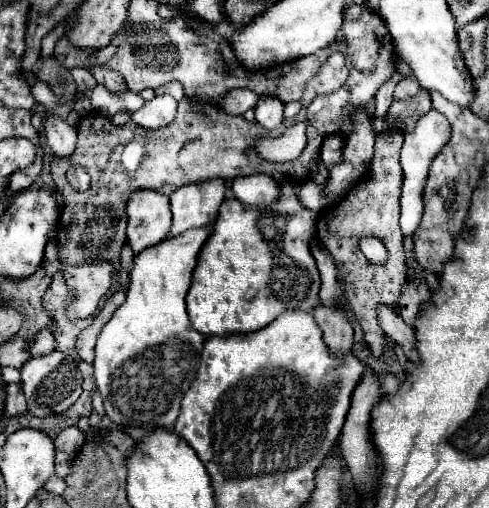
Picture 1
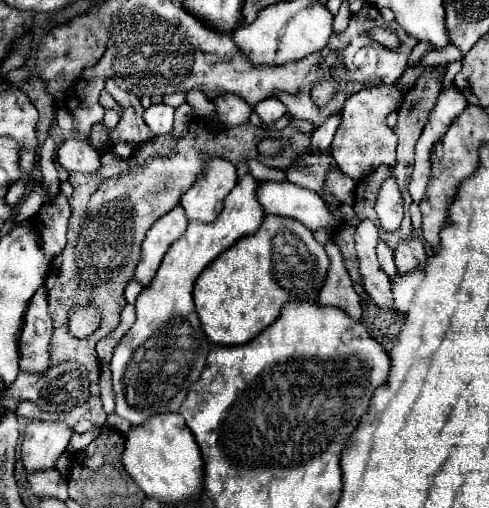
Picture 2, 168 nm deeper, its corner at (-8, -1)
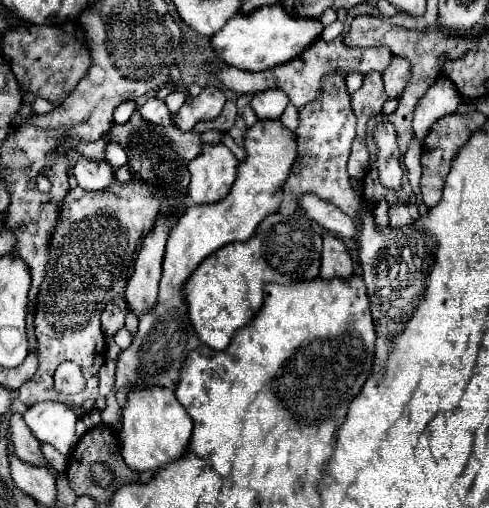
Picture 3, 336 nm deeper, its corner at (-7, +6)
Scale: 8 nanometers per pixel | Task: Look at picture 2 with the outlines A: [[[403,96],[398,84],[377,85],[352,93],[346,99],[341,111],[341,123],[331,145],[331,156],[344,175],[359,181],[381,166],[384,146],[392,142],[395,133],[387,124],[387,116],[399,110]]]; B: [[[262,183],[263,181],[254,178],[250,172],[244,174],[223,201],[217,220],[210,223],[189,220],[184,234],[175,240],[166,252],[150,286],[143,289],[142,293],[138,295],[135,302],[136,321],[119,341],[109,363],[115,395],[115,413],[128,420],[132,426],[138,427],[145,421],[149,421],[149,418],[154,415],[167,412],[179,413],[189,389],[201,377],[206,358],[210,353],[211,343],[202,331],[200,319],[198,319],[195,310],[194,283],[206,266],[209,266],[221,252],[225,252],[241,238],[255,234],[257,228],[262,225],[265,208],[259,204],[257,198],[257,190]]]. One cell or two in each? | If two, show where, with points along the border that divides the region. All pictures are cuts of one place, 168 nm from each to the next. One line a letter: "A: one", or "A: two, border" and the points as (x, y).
A: one
B: one

